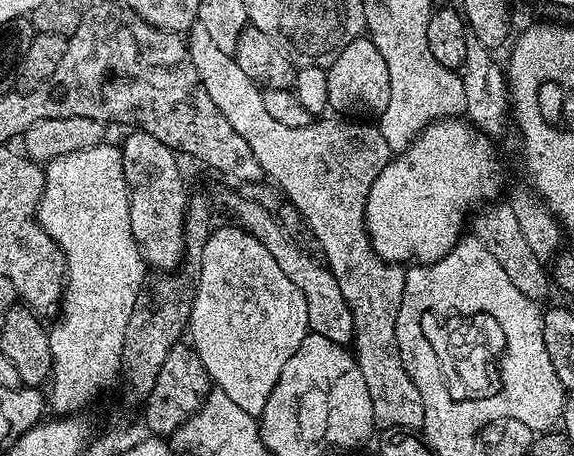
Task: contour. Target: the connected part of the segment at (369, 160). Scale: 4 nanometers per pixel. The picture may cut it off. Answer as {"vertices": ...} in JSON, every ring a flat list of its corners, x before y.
{"vertices":[[195,24,190,27,186,47,192,56,192,64,196,64,196,76,200,76,200,84,204,84,204,92,208,92,212,104,216,104,216,108,224,112,224,120,228,120,228,124,232,124,232,128,236,128,236,132,244,136,244,141,248,148,252,148,252,156,256,156,263,175,267,179,271,178,286,193,285,201,291,202,300,212,300,216,304,216,308,228,312,228,322,249,325,265,330,267,332,276,336,276,336,284,340,284,340,292,344,292,344,300,348,300,348,308,352,312,352,353,358,361,360,372,364,372,368,396,372,396,375,423,382,428,421,427,424,420,424,404,420,400,416,384,402,366,400,352,396,348,396,316,404,300,406,270,399,263,385,262,380,256,376,256,366,231,368,192,372,184,376,184,376,176,380,176,380,172,389,164,392,157,388,140,384,140,377,125,369,126,366,123,369,121,343,120,338,116,326,116,321,120,312,120,307,126,288,128,288,124,280,124,280,120,273,118,264,109,260,87,243,72,240,64,236,64,233,54,224,53,212,41,203,26]]}

